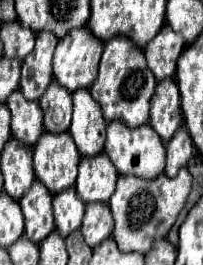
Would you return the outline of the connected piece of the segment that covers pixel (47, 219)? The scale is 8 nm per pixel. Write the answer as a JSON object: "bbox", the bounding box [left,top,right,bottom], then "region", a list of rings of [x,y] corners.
{"bbox":[19,181,53,243],"region":[[[35,181],[29,191],[19,199],[25,215],[25,237],[33,243],[41,243],[53,229],[53,195],[41,181]]]}

